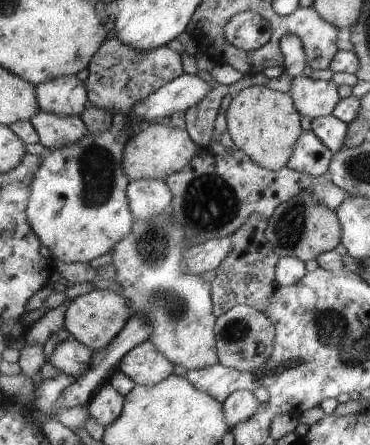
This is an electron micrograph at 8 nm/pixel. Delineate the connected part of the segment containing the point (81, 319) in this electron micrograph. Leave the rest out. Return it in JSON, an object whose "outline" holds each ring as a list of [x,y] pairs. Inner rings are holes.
{"outline":[[[92,290],[74,298],[65,315],[65,327],[72,338],[87,345],[94,352],[107,348],[123,331],[133,311],[125,297],[112,290]]]}

